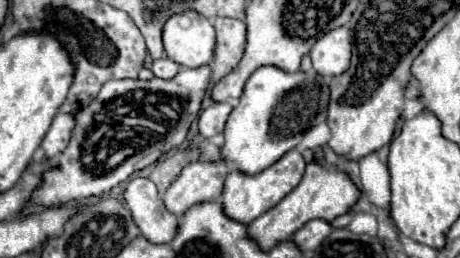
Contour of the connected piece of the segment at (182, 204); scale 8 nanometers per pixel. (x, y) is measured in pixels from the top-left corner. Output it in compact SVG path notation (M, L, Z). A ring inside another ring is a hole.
M224 160L190 162L164 194L164 204L176 216L182 216L198 202L214 202L222 198L228 166Z

